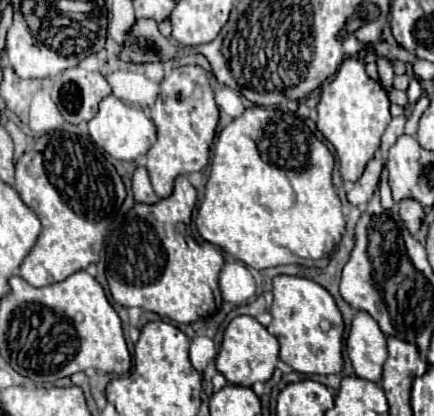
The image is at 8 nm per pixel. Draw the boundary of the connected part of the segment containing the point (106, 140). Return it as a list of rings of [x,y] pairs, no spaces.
[[[110,95],[104,101],[100,101],[98,113],[94,119],[88,121],[90,135],[98,147],[102,147],[106,153],[110,153],[114,159],[120,161],[134,161],[148,153],[148,149],[156,143],[156,127],[150,117],[138,107],[130,107],[122,103],[118,97]]]

